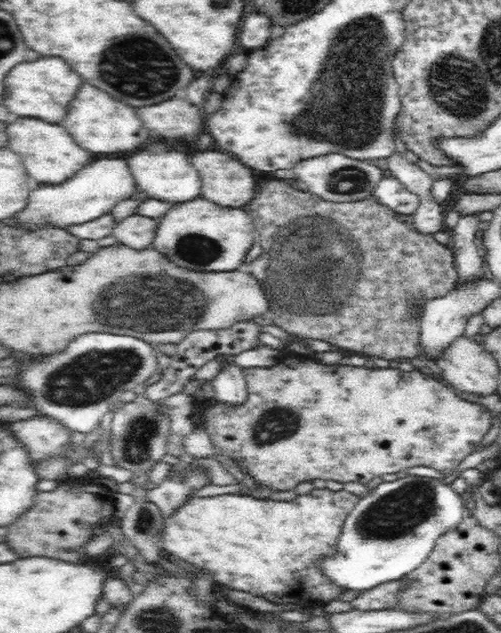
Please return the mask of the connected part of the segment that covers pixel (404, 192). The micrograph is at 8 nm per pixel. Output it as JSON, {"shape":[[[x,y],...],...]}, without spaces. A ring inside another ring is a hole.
{"shape":[[[383,177],[371,192],[371,199],[395,213],[412,216],[419,207],[420,197],[411,193],[394,177]]]}

